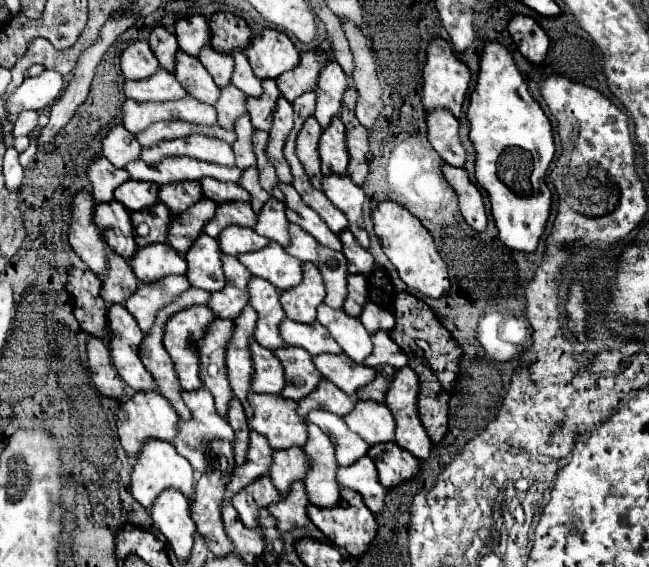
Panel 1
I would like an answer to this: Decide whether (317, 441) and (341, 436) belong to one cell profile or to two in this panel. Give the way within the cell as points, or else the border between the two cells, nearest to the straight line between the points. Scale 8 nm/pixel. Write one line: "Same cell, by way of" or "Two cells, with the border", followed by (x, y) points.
Two cells, with the border (306, 418), (308, 419), (308, 422), (318, 425), (331, 438), (331, 441), (334, 445), (334, 454), (338, 466)

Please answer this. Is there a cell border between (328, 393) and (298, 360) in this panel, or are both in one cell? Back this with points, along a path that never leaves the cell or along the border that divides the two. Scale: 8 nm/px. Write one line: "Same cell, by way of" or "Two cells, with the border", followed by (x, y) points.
Two cells, with the border (296, 402), (304, 399), (313, 389), (316, 389), (322, 378)

